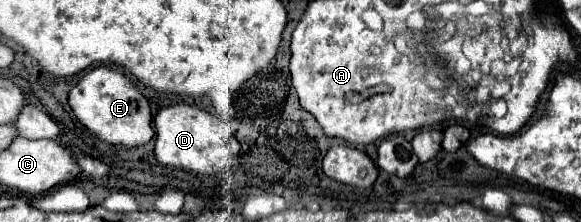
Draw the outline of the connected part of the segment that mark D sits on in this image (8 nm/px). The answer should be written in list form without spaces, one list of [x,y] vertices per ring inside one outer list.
[[[190,105],[164,107],[154,119],[154,129],[156,129],[154,153],[162,165],[210,175],[229,170],[236,162],[240,151],[240,143],[226,121]]]

